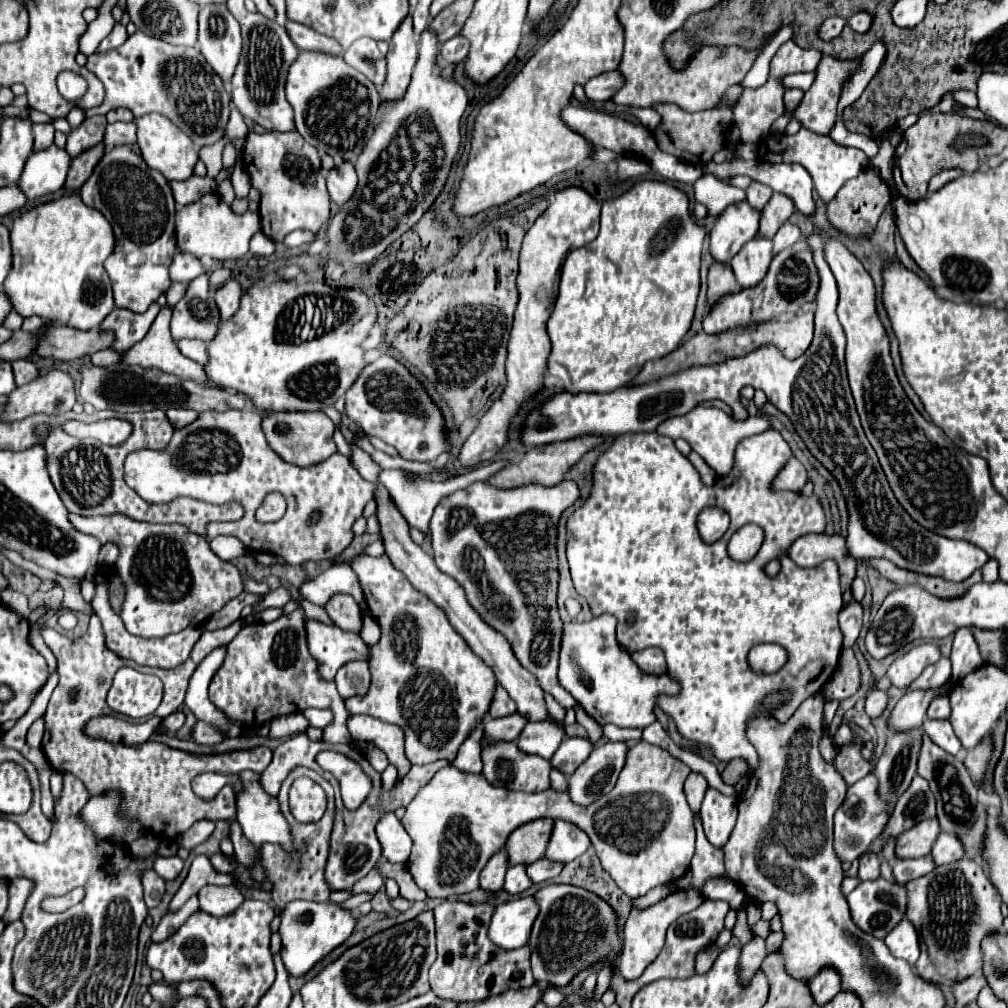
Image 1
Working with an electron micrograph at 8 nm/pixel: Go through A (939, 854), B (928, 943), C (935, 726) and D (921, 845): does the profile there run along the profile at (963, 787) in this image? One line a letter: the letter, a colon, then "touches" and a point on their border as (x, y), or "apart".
A: touches (958, 839)
B: touches (972, 856)
C: touches (937, 744)
D: touches (938, 823)

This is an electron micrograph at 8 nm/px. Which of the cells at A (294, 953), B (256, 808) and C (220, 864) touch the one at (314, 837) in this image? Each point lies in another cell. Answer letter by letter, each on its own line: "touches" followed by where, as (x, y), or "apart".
A: touches (303, 899)
B: touches (288, 823)
C: apart

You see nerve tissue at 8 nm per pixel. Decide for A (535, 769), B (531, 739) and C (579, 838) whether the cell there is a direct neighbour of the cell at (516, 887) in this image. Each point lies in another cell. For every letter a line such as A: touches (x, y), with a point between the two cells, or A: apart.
A: apart
B: apart
C: apart

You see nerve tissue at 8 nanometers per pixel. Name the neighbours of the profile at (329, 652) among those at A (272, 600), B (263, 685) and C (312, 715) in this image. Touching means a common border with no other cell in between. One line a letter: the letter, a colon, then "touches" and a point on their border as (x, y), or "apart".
A: apart
B: touches (313, 655)
C: apart

